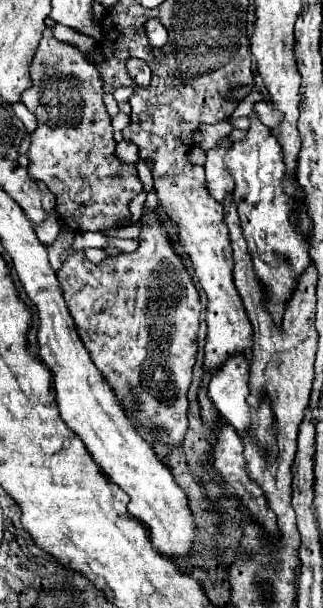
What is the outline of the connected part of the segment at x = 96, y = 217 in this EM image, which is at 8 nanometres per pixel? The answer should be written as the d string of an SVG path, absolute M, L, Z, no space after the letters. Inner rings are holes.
M45 29L45 31L43 31L43 39L41 39L37 51L35 51L35 57L33 57L33 63L31 63L29 71L31 71L33 87L23 93L23 103L25 103L25 107L27 107L31 113L35 113L37 119L39 119L39 127L37 127L37 131L31 135L31 147L29 147L29 177L31 177L33 181L45 183L47 189L57 197L57 213L59 213L59 219L61 219L61 223L63 223L67 229L71 229L71 231L101 231L101 229L111 229L111 227L115 227L117 221L129 219L129 217L131 217L131 213L129 213L129 201L131 201L137 193L143 191L143 183L141 183L141 179L137 177L137 167L135 167L135 165L127 165L127 163L123 163L123 161L119 161L119 159L115 157L115 147L117 147L117 143L115 143L115 139L113 139L111 117L109 117L109 113L107 113L107 109L105 109L105 103L103 103L103 79L101 79L97 67L95 67L93 63L85 61L83 55L81 55L75 47L69 47L69 45L59 43L59 41L51 35L51 29ZM59 145L81 145L81 147L77 147L77 149L59 149Z

